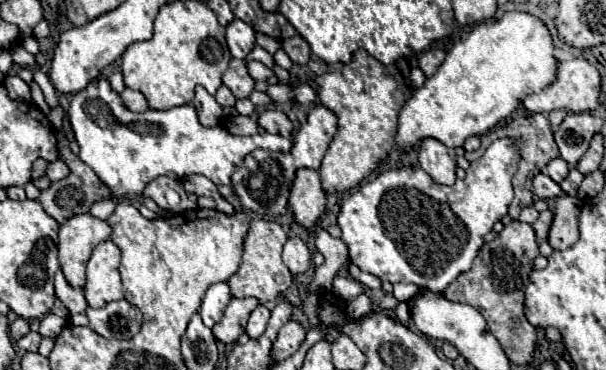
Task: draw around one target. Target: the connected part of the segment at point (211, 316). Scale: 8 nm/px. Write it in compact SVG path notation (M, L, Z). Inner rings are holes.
M215 283L215 285L211 285L207 289L207 293L205 293L203 305L199 309L199 315L201 315L203 323L207 327L213 327L221 319L221 315L223 315L223 311L225 311L225 307L227 307L229 301L231 301L231 295L229 295L227 283Z

